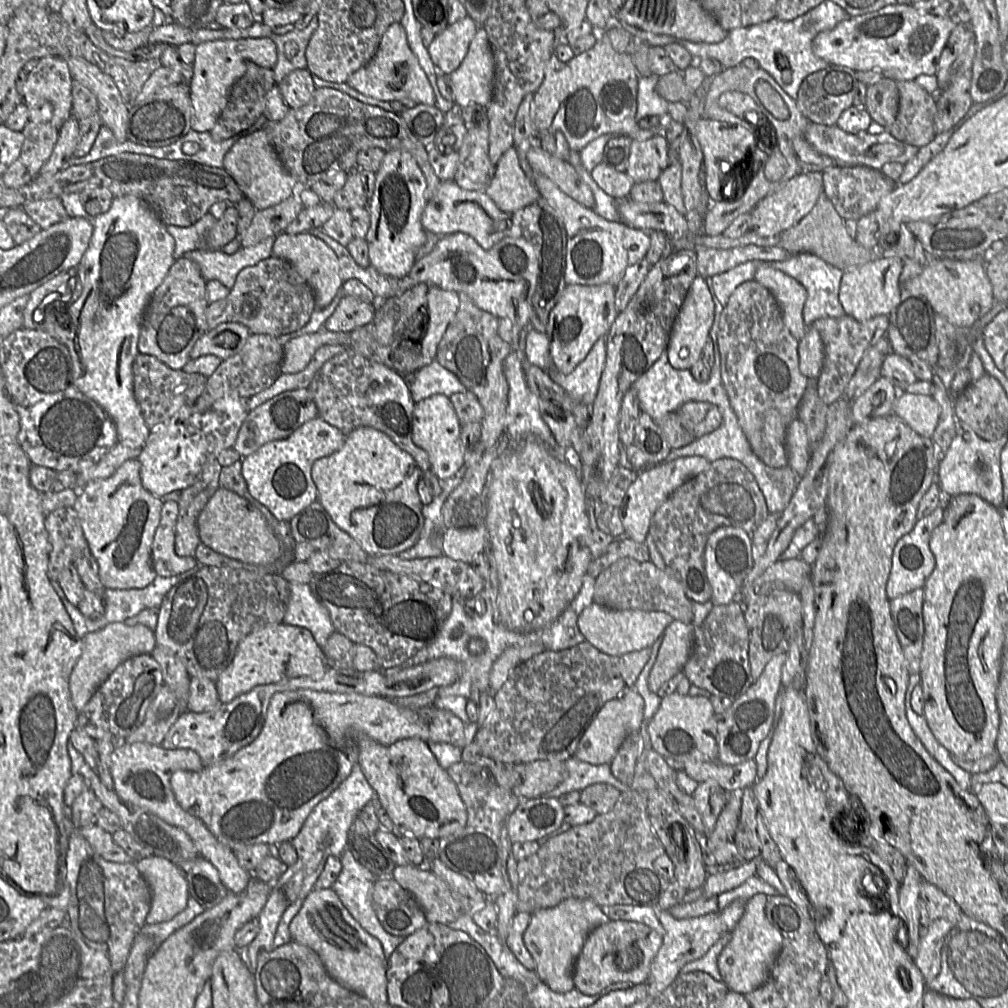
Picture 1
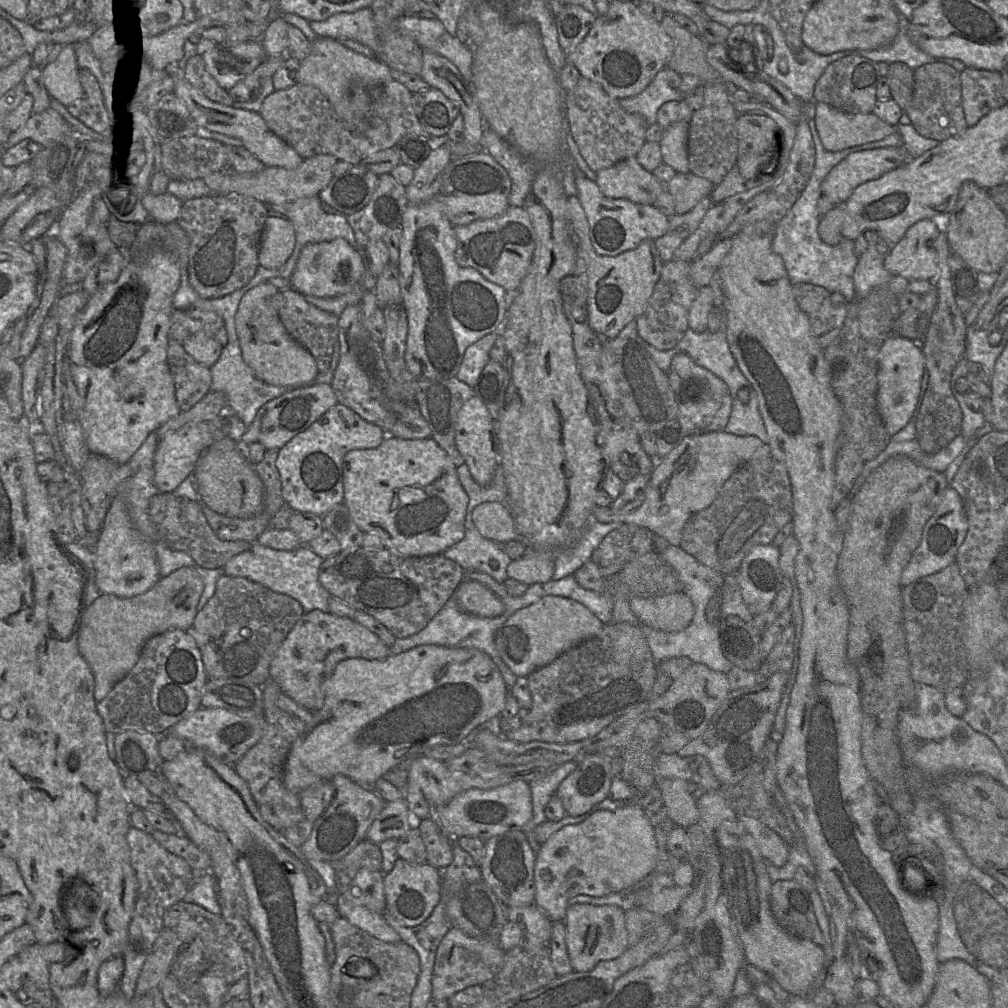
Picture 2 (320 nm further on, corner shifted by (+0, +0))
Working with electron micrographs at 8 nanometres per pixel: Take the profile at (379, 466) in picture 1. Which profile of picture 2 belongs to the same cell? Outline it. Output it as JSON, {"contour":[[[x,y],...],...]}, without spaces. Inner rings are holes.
{"contour":[[[386,436],[376,448],[351,450],[343,457],[342,475],[343,504],[363,533],[379,536],[382,547],[405,556],[436,555],[465,536],[468,495],[458,479],[457,466],[431,437],[408,440]]]}

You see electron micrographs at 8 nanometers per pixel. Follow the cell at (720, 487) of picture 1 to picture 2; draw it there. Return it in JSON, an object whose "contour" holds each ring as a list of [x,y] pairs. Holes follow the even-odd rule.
{"contour":[[[764,445],[725,481],[707,508],[688,519],[679,546],[705,566],[722,574],[734,574],[752,547],[771,544],[781,528],[792,522],[792,518],[793,500],[789,475],[785,466],[774,457],[769,445]]]}

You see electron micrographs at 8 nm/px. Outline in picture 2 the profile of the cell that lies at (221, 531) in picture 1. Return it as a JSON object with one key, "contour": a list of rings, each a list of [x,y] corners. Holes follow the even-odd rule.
{"contour":[[[229,437],[212,443],[200,456],[193,475],[193,484],[201,496],[202,505],[221,515],[237,518],[252,517],[260,513],[264,504],[264,486],[254,464],[244,459],[237,442]]]}

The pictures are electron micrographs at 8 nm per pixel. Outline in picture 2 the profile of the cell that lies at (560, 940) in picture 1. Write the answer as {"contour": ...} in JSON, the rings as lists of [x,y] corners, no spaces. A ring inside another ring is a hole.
{"contour":[[[569,905],[563,923],[566,927],[565,940],[573,971],[590,971],[600,961],[613,960],[629,947],[625,926],[625,911],[618,906]]]}

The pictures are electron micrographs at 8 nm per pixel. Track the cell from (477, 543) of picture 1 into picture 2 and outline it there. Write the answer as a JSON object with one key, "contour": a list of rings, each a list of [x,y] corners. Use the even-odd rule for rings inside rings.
{"contour":[[[498,502],[479,504],[471,513],[478,532],[485,538],[505,543],[519,539],[507,505]]]}

